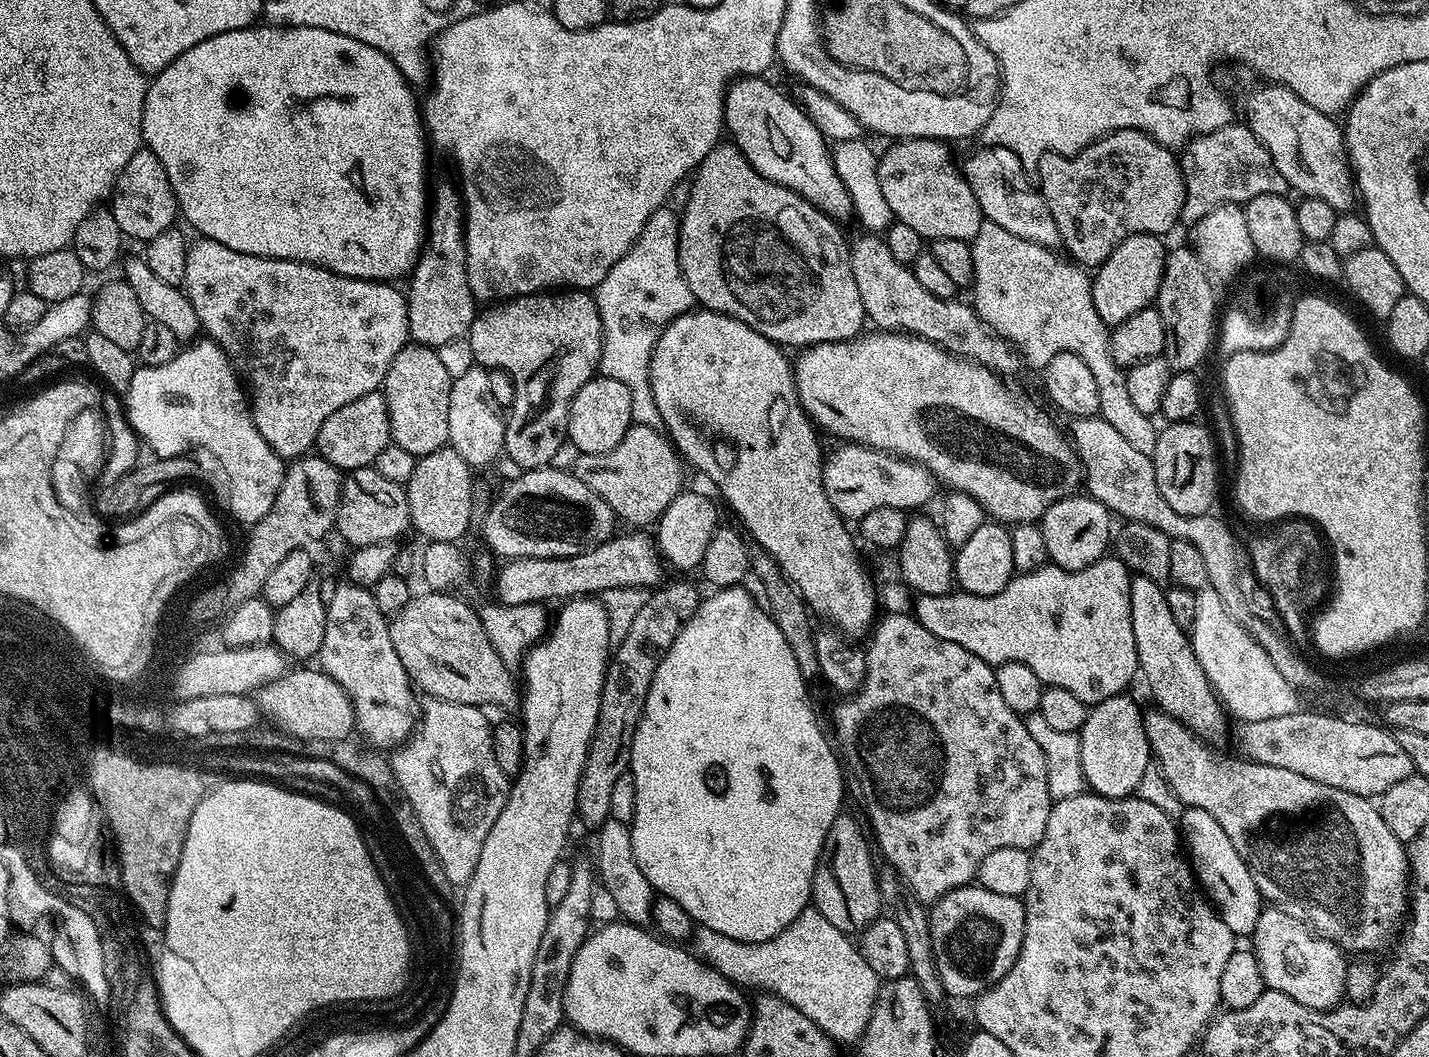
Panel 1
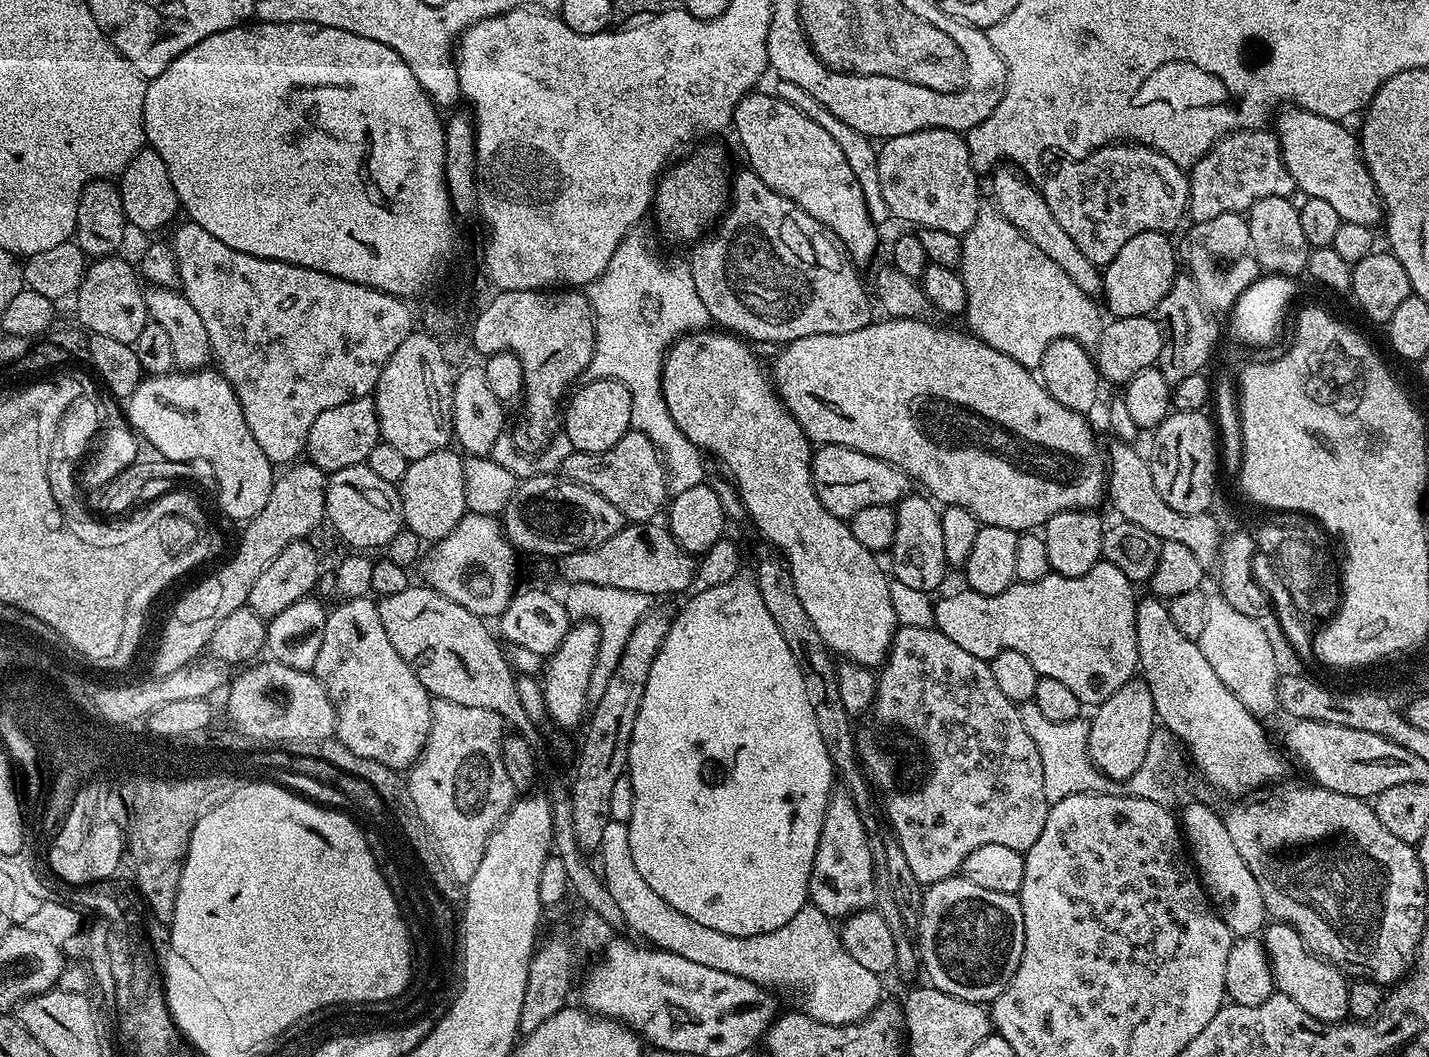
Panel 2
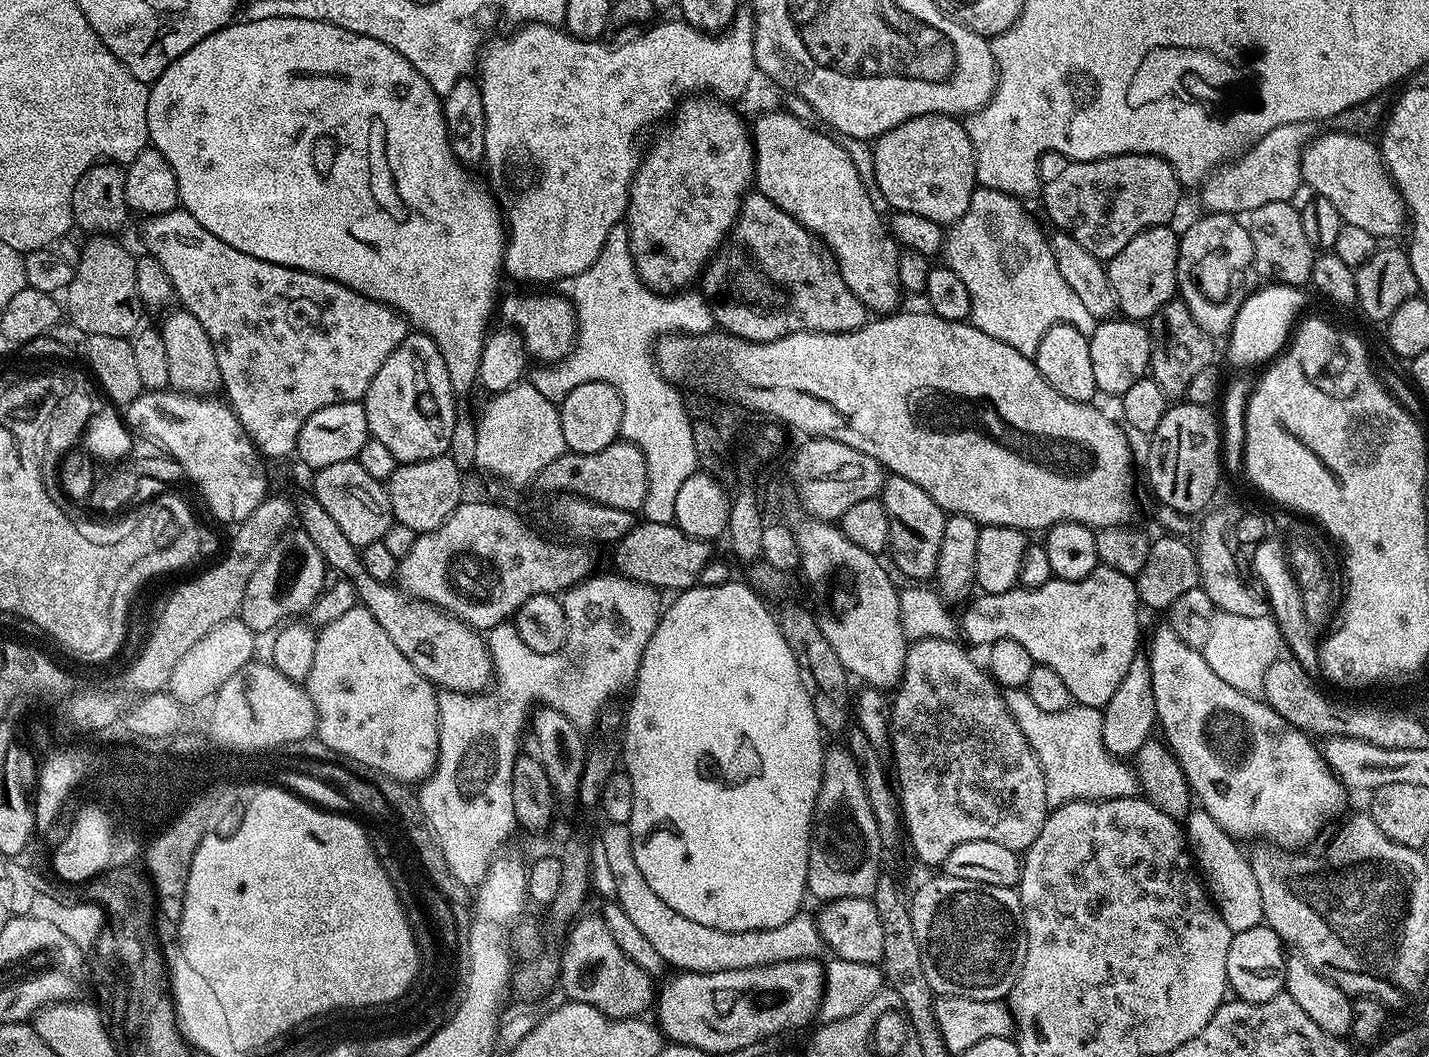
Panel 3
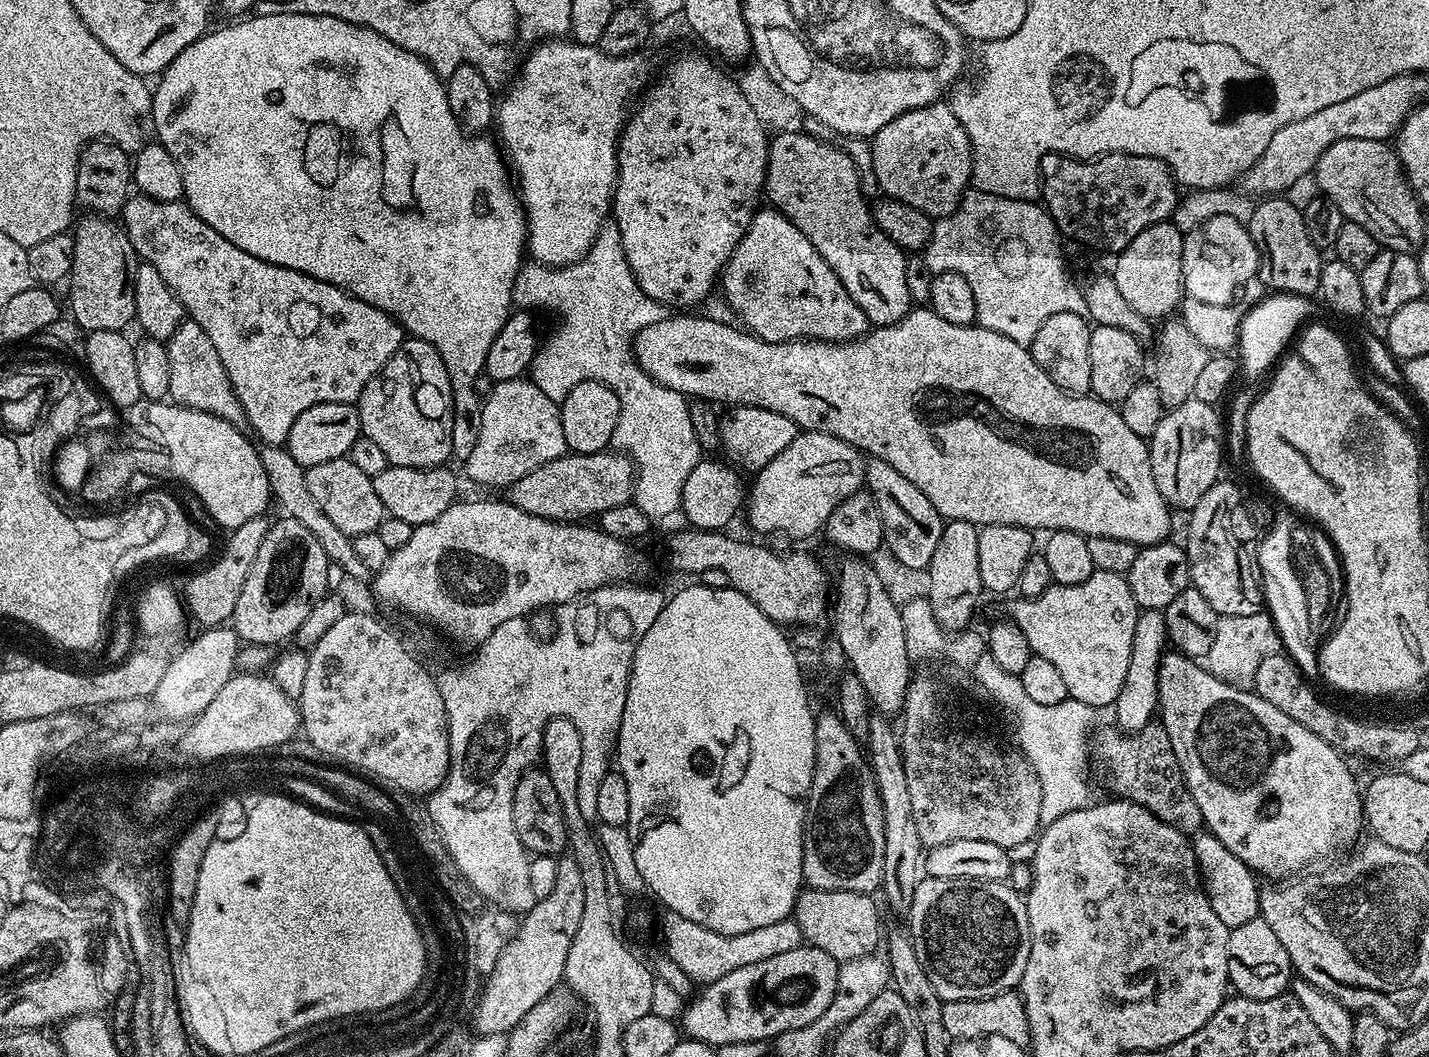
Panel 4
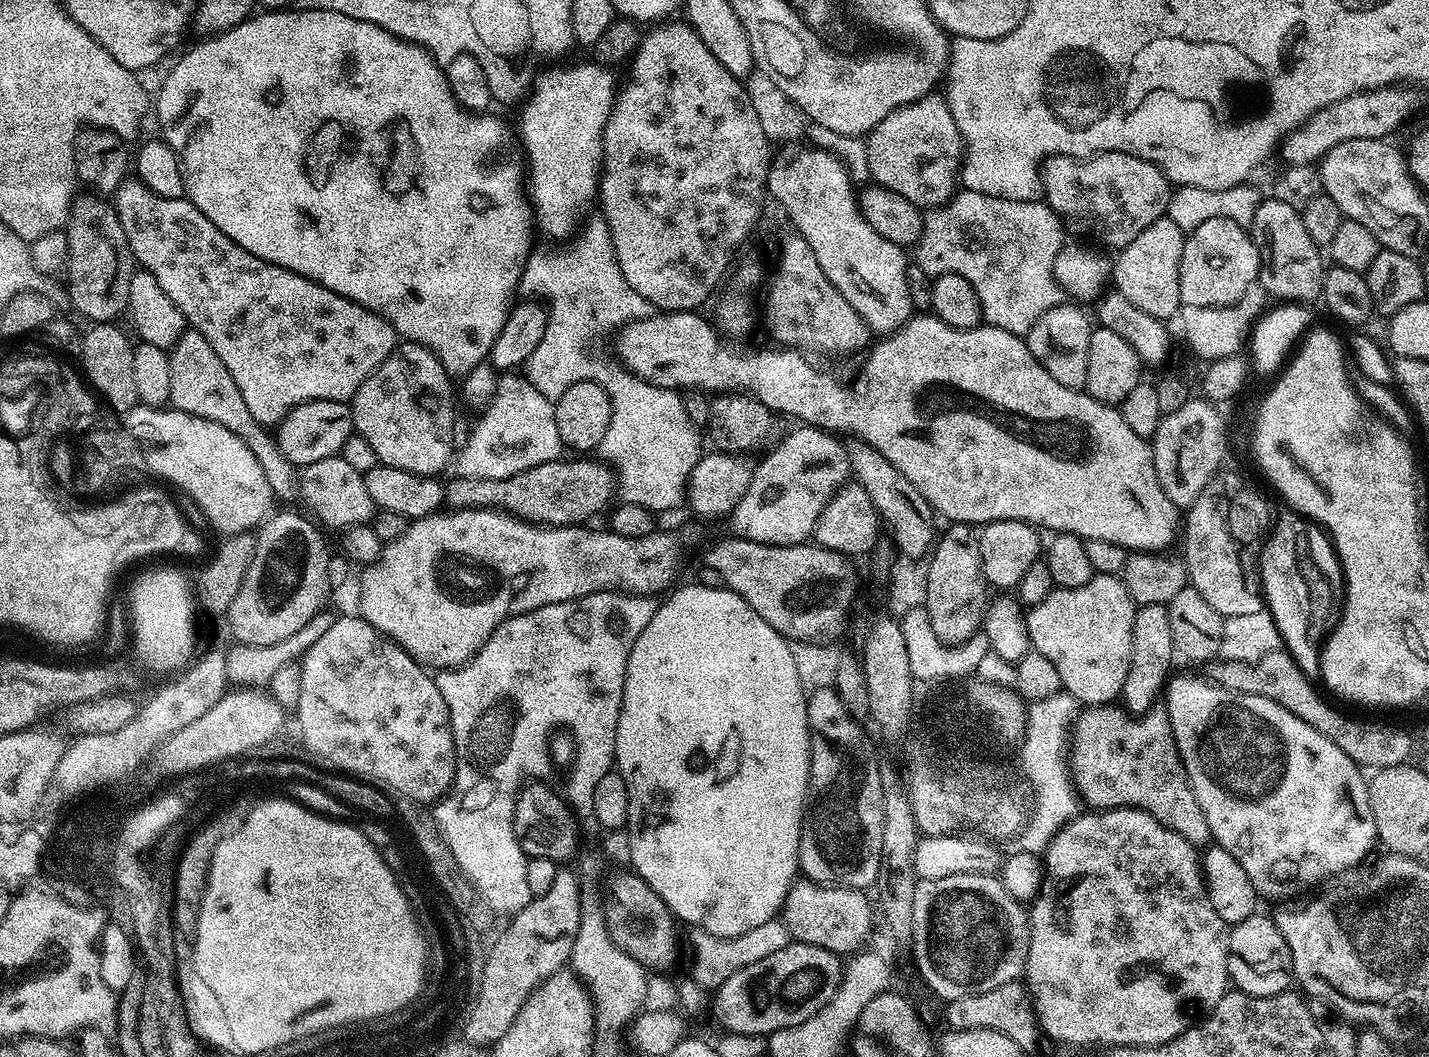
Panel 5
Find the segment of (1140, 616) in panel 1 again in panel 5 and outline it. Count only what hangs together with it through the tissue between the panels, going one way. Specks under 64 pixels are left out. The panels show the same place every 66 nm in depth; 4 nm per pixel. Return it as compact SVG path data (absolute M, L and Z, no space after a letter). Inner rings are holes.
M1173 677L1166 686L1166 697L1168 696L1166 711L1170 718L1170 726L1180 751L1180 757L1184 763L1184 769L1188 775L1188 781L1194 790L1194 798L1198 798L1198 806L1202 810L1202 814L1206 814L1206 822L1212 831L1212 840L1219 847L1234 854L1234 858L1238 858L1238 862L1242 862L1242 870L1246 870L1246 878L1250 878L1257 893L1261 897L1269 896L1272 900L1284 900L1287 896L1296 896L1299 892L1304 892L1307 888L1322 883L1323 880L1331 881L1336 878L1331 878L1331 876L1336 876L1339 872L1349 871L1348 873L1351 873L1353 870L1359 869L1373 855L1373 853L1371 854L1372 847L1377 847L1378 844L1374 814L1370 810L1368 780L1360 765L1346 754L1342 754L1342 750L1338 750L1338 746L1334 746L1334 742L1330 742L1330 738L1318 734L1318 730L1306 726L1306 722L1302 722L1302 718L1298 718L1294 714L1290 714L1290 710L1278 706L1278 702L1265 696L1255 696L1249 692L1234 692L1213 686L1211 683L1208 684L1203 684L1200 680L1182 680Z

